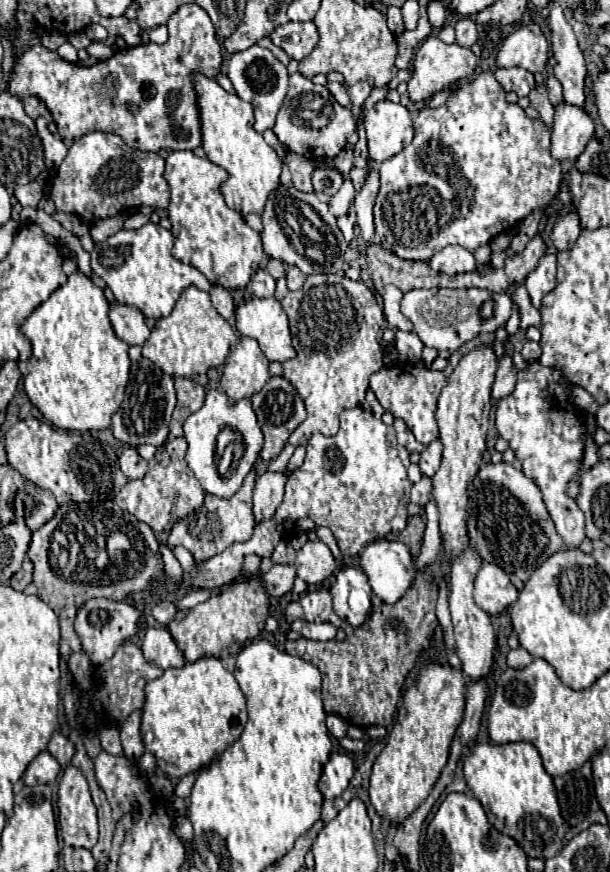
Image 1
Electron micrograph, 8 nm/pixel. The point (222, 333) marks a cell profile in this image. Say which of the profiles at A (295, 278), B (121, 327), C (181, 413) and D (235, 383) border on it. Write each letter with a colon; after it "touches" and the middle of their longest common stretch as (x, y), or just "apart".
A: apart
B: touches (148, 337)
C: touches (183, 377)
D: touches (229, 352)

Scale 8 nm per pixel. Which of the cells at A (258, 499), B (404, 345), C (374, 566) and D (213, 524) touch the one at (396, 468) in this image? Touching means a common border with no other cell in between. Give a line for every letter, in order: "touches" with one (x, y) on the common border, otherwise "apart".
A: touches (278, 505)
B: apart
C: touches (370, 542)
D: touches (231, 544)

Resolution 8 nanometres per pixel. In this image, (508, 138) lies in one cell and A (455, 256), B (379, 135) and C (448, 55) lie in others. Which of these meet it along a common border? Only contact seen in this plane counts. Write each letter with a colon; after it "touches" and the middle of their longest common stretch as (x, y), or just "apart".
A: touches (451, 244)
B: touches (403, 148)
C: touches (464, 80)

